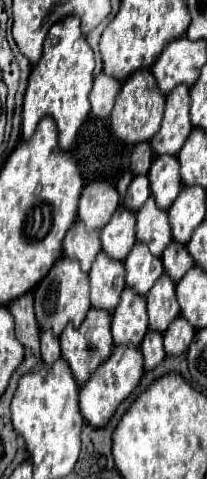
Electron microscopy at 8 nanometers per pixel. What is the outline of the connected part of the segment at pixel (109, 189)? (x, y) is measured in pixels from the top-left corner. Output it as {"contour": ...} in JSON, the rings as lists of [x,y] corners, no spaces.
{"contour":[[[91,182],[81,192],[79,220],[83,220],[87,224],[87,228],[101,230],[107,224],[107,220],[113,216],[113,212],[117,210],[117,206],[119,206],[119,194],[117,194],[117,190],[111,184],[107,184],[107,182]]]}

